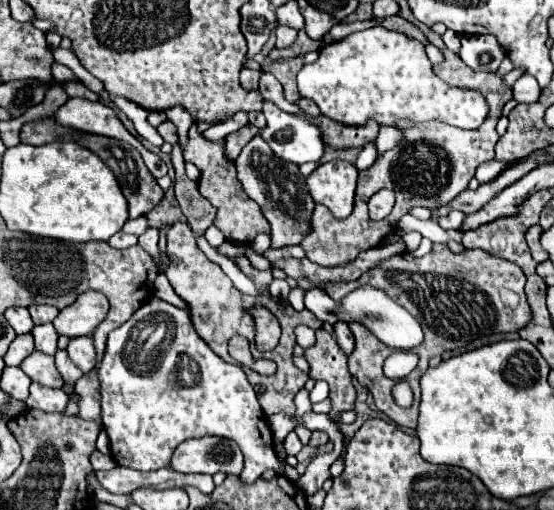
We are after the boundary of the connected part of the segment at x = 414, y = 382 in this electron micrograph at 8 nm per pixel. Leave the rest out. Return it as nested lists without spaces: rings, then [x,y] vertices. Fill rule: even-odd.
[[[433,244],[431,252],[419,260],[403,252],[383,260],[353,282],[321,284],[321,288],[335,300],[341,300],[353,288],[365,284],[385,290],[389,298],[413,312],[423,326],[425,340],[417,346],[417,354],[421,358],[417,368],[407,376],[413,394],[419,392],[419,378],[427,370],[431,356],[463,348],[479,336],[517,332],[531,320],[531,308],[523,292],[525,274],[521,268],[507,260],[489,256],[483,250],[463,250],[453,254],[447,244]]]

